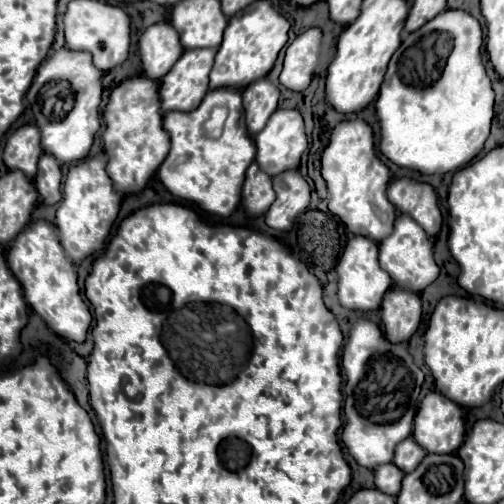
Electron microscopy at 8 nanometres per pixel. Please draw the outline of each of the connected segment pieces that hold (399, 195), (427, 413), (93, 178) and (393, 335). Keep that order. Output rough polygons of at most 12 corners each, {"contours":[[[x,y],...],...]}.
{"contours":[[[397,178],[389,202],[433,238],[441,212],[431,184]],[[431,390],[413,438],[427,452],[455,452],[463,408]],[[107,156],[71,164],[55,214],[73,262],[101,252],[121,194]],[[389,288],[381,320],[391,342],[421,322],[417,292]]]}

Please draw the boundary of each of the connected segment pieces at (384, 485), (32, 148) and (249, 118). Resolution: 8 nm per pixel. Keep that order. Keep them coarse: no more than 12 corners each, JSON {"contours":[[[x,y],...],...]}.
{"contours":[[[393,462],[375,468],[375,486],[399,494],[403,472]],[[37,124],[17,128],[5,144],[3,162],[29,178],[43,152]],[[257,80],[243,90],[251,136],[265,128],[277,108],[275,84]]]}

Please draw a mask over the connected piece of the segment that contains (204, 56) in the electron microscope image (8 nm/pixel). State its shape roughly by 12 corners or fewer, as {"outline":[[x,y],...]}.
{"outline":[[189,48],[159,82],[161,108],[195,110],[213,48]]}

